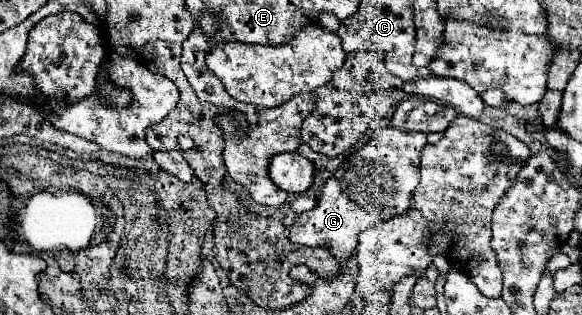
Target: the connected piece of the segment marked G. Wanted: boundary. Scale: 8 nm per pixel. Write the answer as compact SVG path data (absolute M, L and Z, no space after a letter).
M391 127L379 129L359 151L345 157L337 171L321 185L317 205L295 219L289 229L289 241L307 247L325 245L339 261L351 257L361 231L411 209L413 191L419 185L419 153L425 145L425 133L401 133Z

